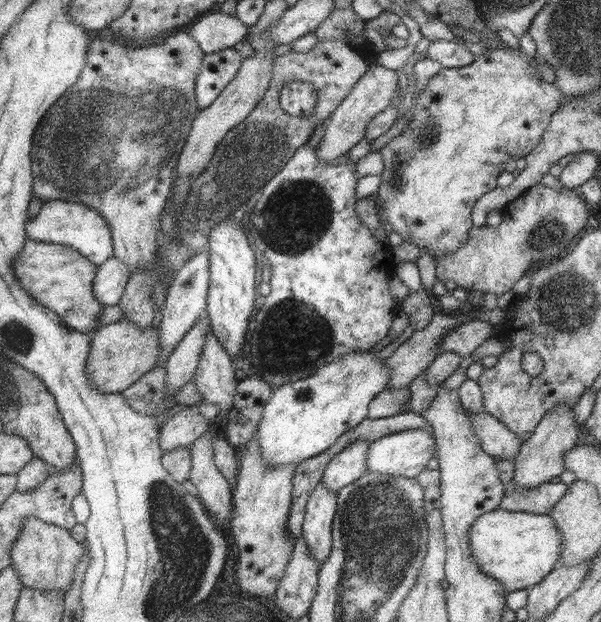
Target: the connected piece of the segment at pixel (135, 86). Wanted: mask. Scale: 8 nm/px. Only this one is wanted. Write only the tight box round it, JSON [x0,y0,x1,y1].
[31,30,203,312]

